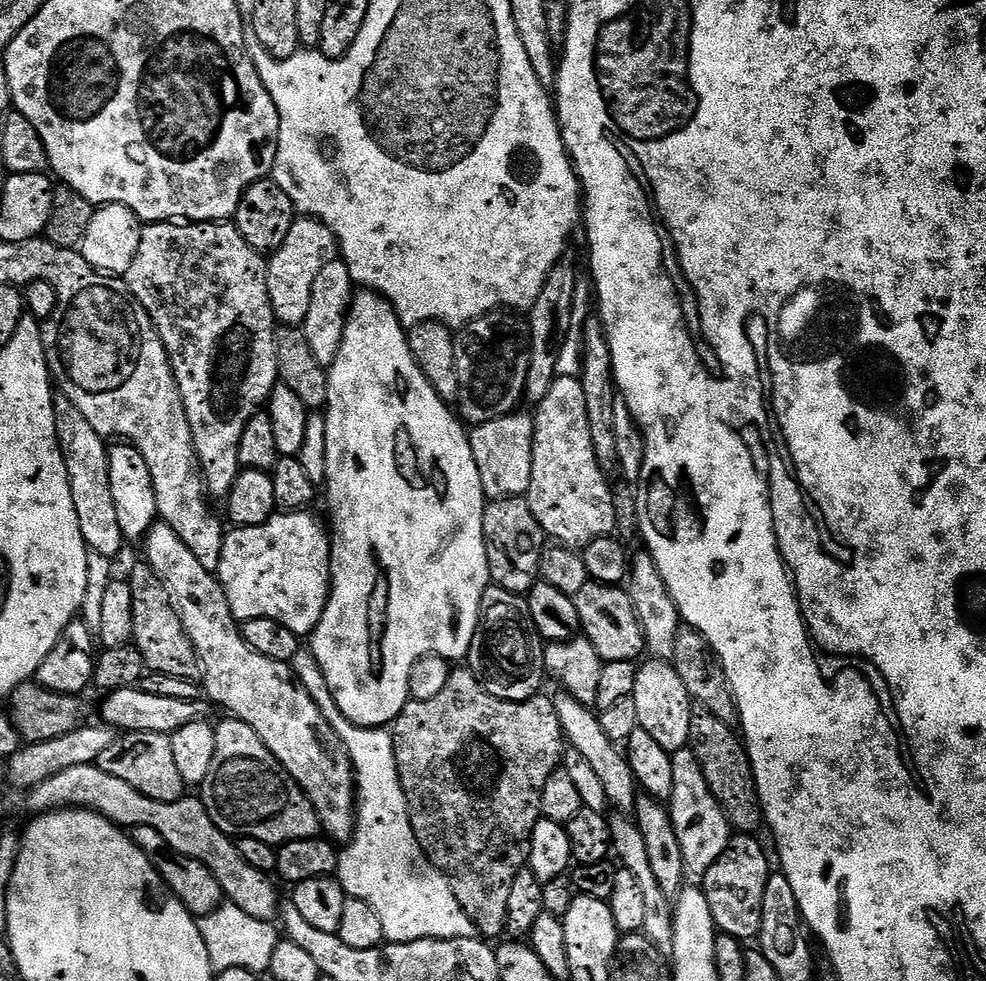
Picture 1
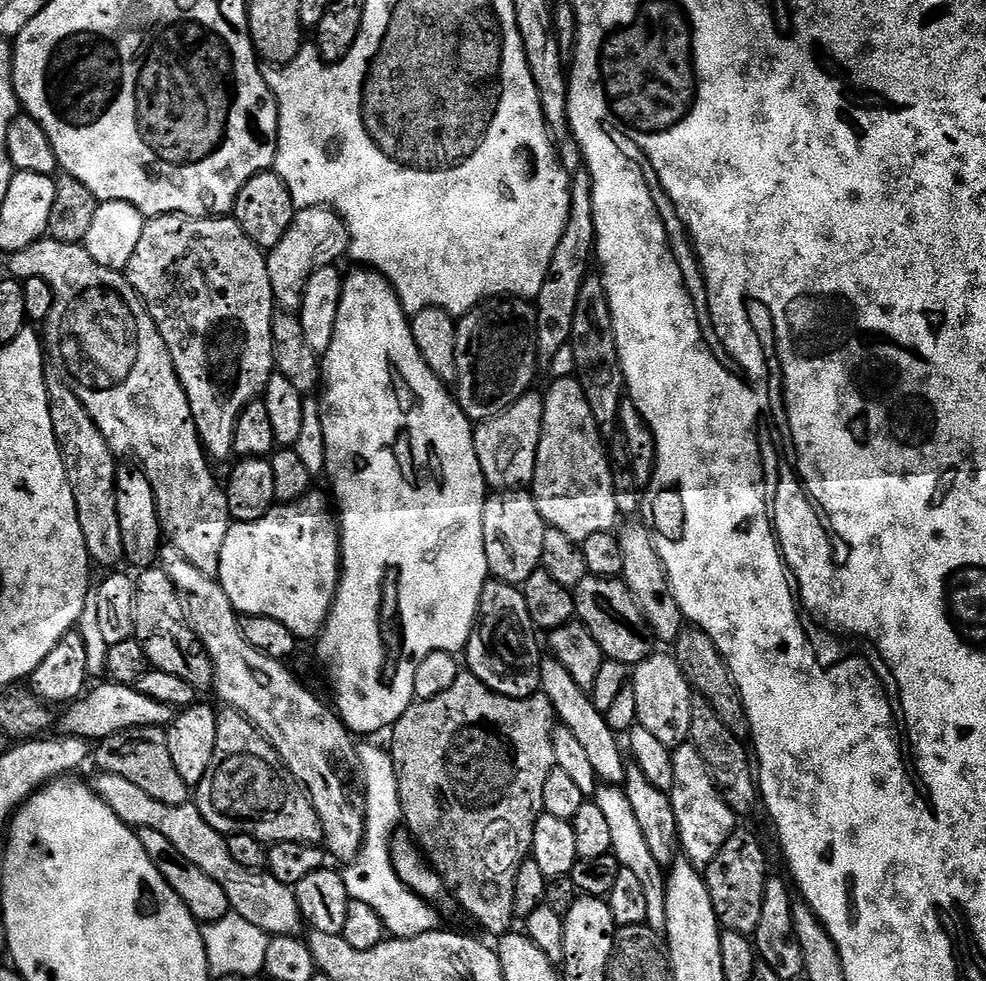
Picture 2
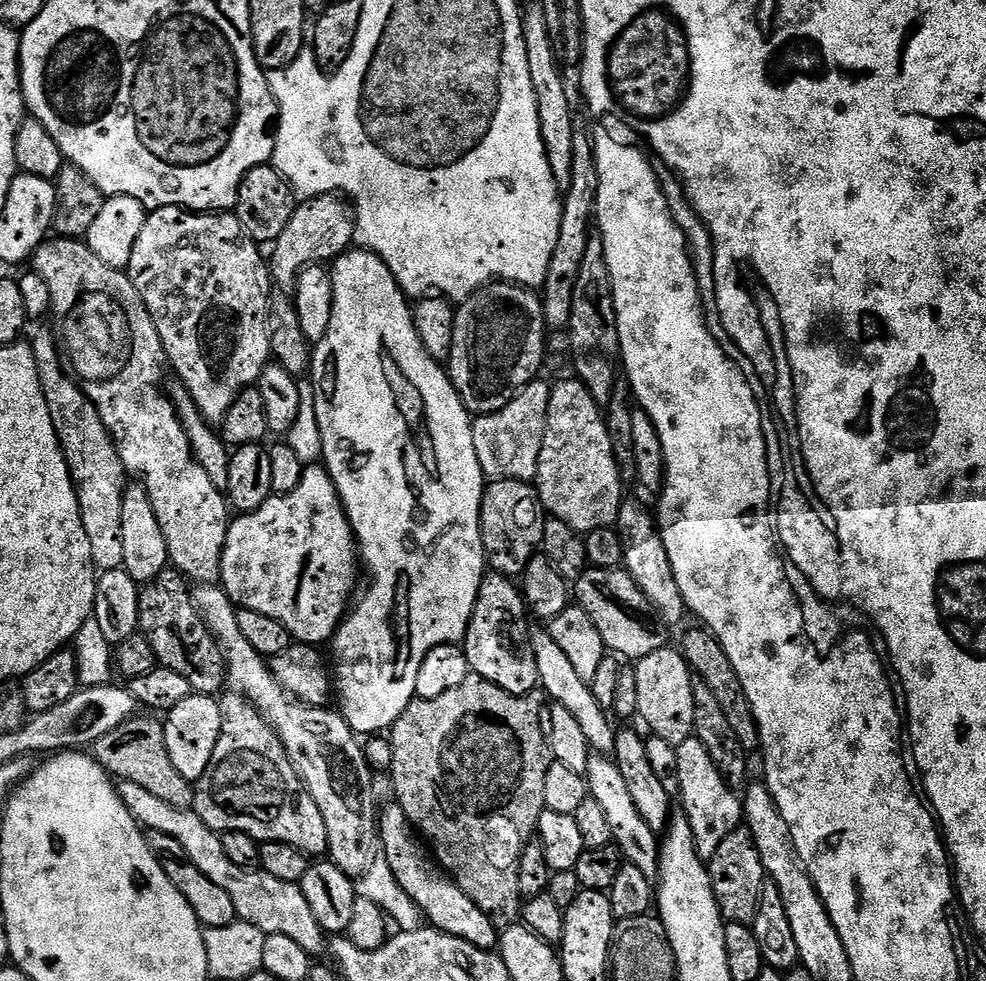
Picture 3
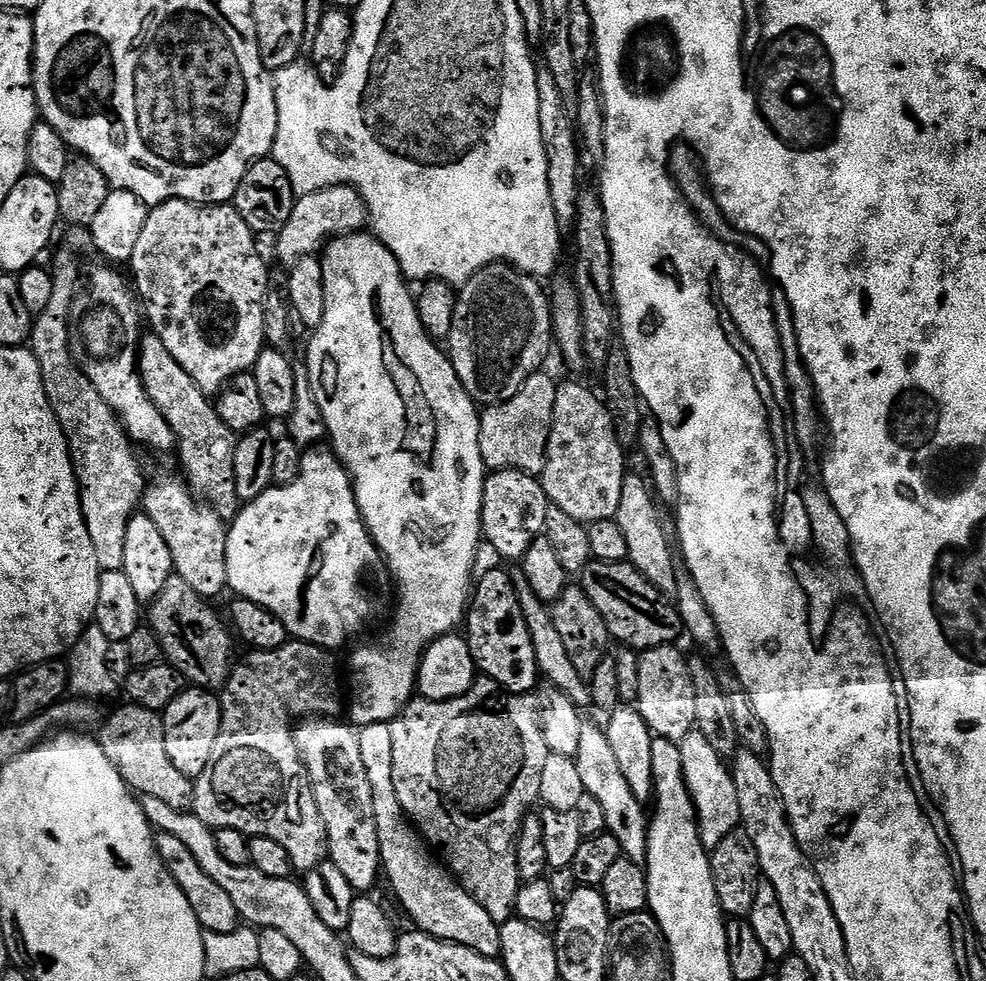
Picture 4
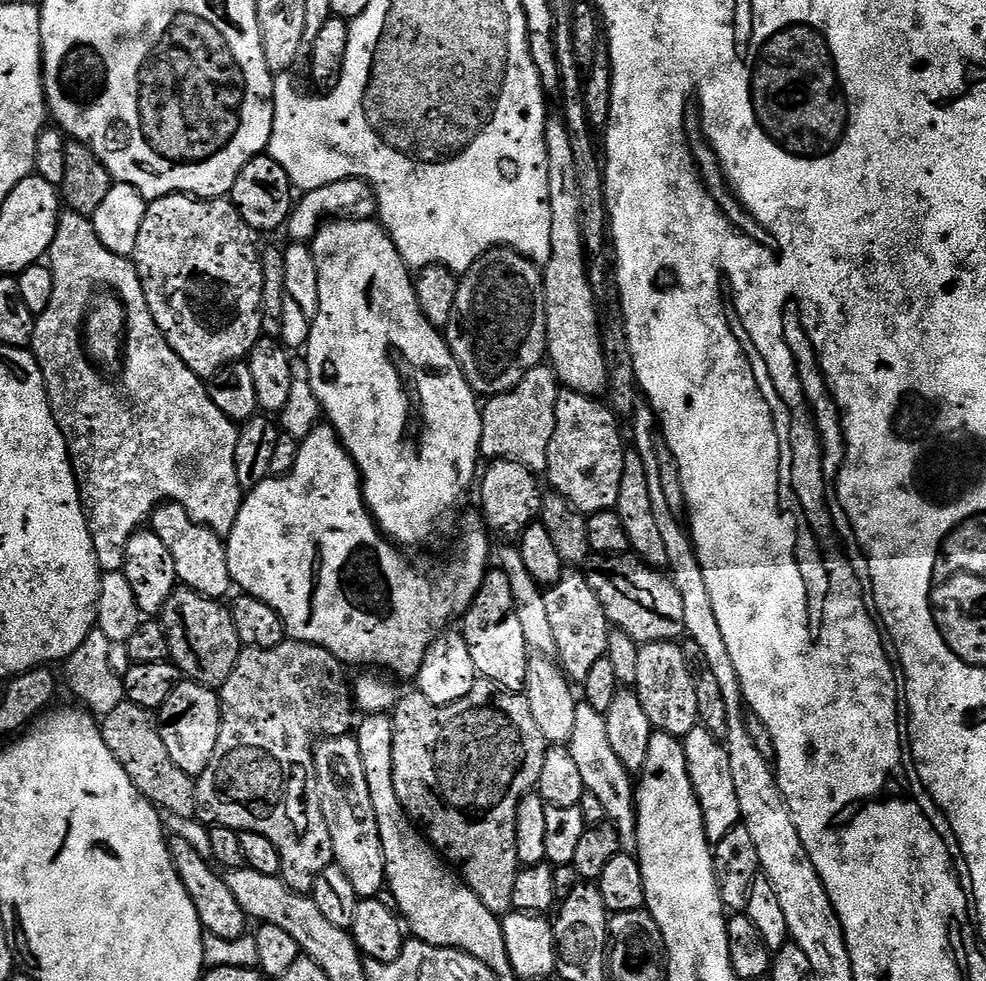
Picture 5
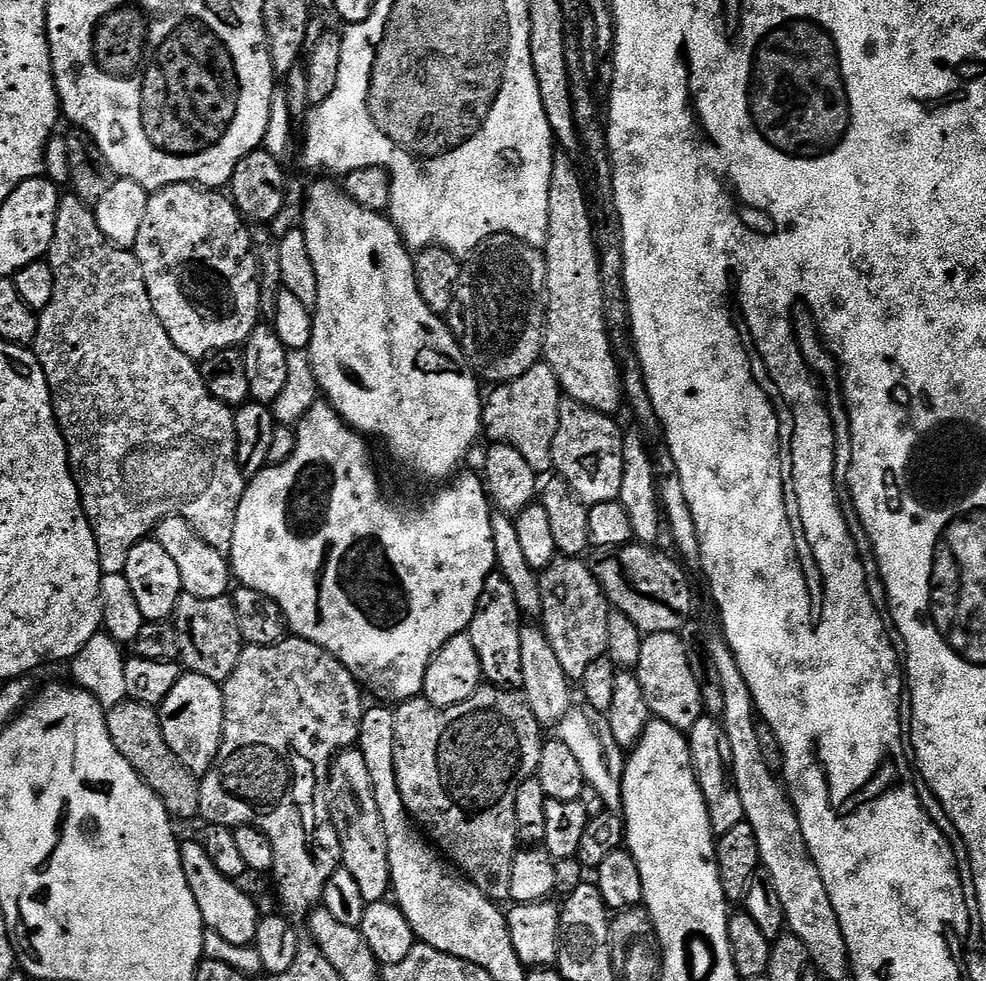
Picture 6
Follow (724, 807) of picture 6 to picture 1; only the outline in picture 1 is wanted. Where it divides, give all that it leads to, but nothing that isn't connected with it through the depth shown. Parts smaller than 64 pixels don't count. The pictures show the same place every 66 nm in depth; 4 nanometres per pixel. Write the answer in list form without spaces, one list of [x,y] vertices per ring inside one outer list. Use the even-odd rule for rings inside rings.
[[[689,747],[672,753],[674,766],[674,786],[671,796],[667,797],[666,807],[674,822],[674,831],[678,833],[678,842],[682,845],[685,873],[702,878],[718,858],[728,848],[728,841],[734,832],[728,823],[722,806],[714,798],[710,786],[706,786],[706,774],[702,774],[702,766],[698,766],[698,758],[694,758]]]

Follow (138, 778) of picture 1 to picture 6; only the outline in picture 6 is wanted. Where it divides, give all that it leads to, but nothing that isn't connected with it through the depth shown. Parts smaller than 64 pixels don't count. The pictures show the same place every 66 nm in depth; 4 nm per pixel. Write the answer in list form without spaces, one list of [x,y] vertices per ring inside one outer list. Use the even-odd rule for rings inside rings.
[[[123,700],[118,706],[107,709],[108,733],[118,746],[118,754],[134,766],[137,774],[158,794],[158,798],[166,806],[168,815],[173,821],[196,820],[200,815],[200,780],[189,768],[166,746],[166,738],[162,738],[159,711],[151,704]]]

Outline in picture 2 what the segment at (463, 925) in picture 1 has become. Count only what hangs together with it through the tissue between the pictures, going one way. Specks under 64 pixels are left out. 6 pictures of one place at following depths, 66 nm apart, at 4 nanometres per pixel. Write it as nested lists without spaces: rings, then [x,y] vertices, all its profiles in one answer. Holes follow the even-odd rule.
[[[364,742],[359,745],[360,765],[364,771],[364,801],[366,802],[366,834],[364,845],[358,858],[343,869],[346,890],[351,899],[366,902],[378,918],[382,918],[385,933],[389,937],[405,940],[418,934],[435,932],[441,927],[440,916],[429,901],[414,894],[398,878],[390,858],[392,833],[397,831],[404,811],[398,794],[398,778],[392,765],[392,757],[384,752],[376,742]]]

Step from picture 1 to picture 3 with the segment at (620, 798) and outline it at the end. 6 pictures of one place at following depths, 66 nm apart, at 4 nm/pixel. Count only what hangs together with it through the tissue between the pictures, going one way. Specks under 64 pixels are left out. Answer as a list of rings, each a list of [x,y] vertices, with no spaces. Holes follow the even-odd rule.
[[[533,627],[532,649],[534,650],[534,662],[538,662],[538,678],[540,679],[539,687],[544,688],[543,695],[549,696],[552,704],[561,704],[570,710],[571,716],[578,721],[578,726],[582,726],[582,734],[586,734],[589,749],[595,750],[600,754],[611,754],[614,750],[617,729],[612,728],[608,721],[609,713],[602,707],[598,706],[598,698],[594,698],[591,684],[582,682],[581,676],[574,671],[574,665],[566,658],[558,642],[550,638],[547,627]]]

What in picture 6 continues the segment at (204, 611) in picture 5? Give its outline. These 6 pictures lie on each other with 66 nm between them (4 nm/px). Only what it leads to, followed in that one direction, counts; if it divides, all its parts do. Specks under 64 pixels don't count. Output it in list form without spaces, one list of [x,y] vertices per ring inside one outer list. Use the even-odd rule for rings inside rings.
[[[180,596],[178,606],[172,611],[170,623],[176,627],[180,654],[179,663],[202,678],[223,682],[234,674],[240,653],[246,645],[238,630],[238,614],[228,596],[222,598],[194,598]]]

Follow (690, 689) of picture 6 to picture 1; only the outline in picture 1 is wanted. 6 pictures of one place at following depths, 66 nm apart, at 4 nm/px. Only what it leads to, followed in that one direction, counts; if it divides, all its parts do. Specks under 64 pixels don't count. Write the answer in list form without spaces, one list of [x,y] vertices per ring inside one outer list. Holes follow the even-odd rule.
[[[645,659],[636,669],[631,698],[638,710],[639,728],[646,730],[662,750],[674,753],[688,747],[694,701],[673,664],[667,660]]]

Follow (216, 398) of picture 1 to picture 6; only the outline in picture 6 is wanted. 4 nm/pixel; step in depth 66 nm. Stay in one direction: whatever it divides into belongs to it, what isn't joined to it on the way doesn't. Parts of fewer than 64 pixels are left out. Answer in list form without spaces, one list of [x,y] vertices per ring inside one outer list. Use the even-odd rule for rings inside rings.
[[[171,184],[151,193],[134,251],[142,266],[154,314],[158,314],[162,326],[166,326],[170,342],[174,342],[174,346],[178,346],[178,350],[191,360],[200,362],[213,352],[239,349],[248,341],[256,325],[261,323],[260,277],[256,257],[250,254],[250,228],[223,191],[194,184]]]

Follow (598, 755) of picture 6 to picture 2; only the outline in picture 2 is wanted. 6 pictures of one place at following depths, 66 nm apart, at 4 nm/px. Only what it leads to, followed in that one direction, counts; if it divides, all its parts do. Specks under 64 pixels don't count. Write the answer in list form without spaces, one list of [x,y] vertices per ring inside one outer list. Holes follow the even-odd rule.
[[[597,787],[594,803],[601,808],[602,815],[608,820],[612,843],[611,854],[616,857],[621,868],[631,870],[642,881],[646,893],[648,925],[656,932],[663,933],[666,926],[666,886],[668,885],[666,872],[658,862],[654,862],[654,857],[650,854],[650,845],[642,834],[642,826],[635,818],[634,809],[630,806],[623,787]]]

